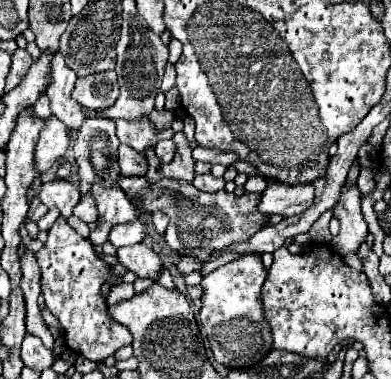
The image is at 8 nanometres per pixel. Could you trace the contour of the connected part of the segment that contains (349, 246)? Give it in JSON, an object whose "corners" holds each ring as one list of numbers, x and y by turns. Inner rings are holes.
{"corners":[[344,183,340,199,332,209,334,217,340,221,340,235,332,239,332,249,342,257,356,253,356,249,368,235,368,225,360,211,360,199,360,189,356,185]]}

